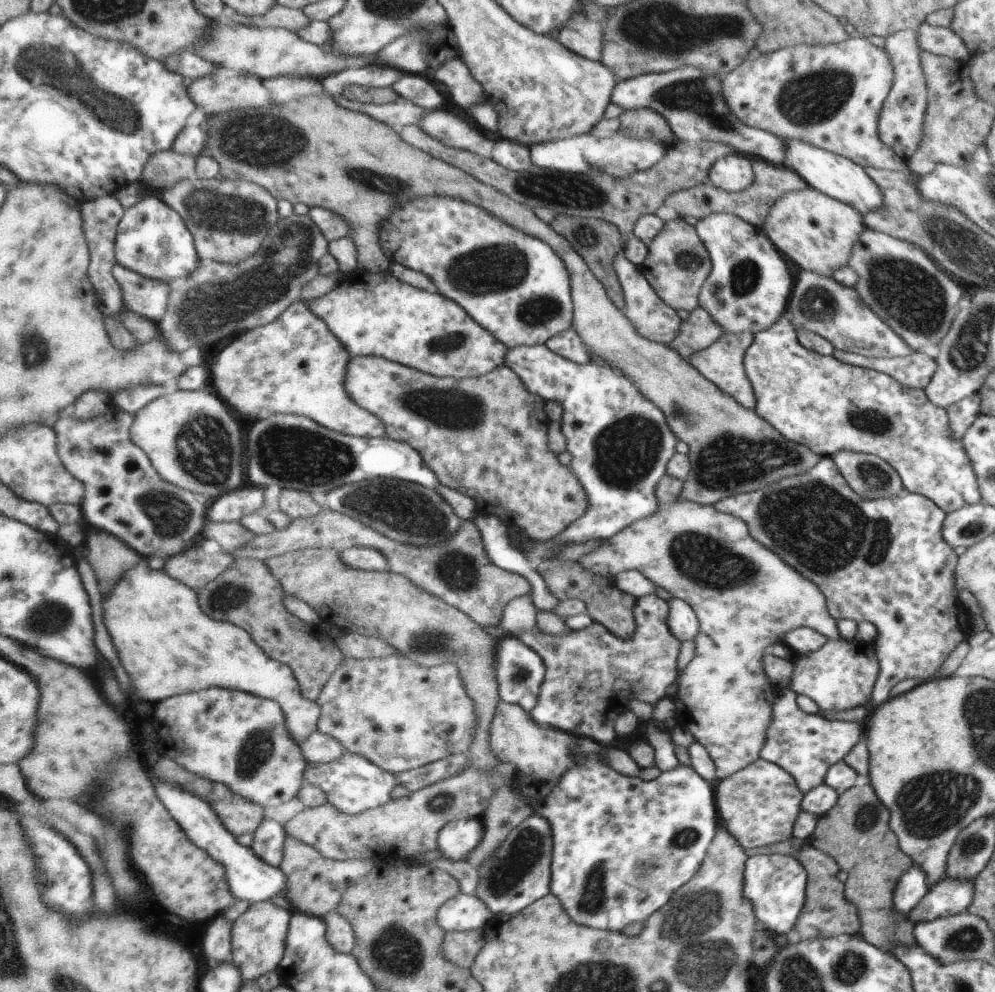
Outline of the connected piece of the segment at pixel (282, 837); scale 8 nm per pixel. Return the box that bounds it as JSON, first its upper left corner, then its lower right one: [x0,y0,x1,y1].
[252,817,289,867]

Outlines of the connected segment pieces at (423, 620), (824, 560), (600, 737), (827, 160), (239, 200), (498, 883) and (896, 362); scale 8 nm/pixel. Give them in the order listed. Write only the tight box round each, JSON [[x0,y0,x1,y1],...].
[[265,547,502,771],[712,457,969,723],[511,594,679,747],[782,139,883,215],[160,177,279,265],[475,812,552,919],[834,350,936,389]]

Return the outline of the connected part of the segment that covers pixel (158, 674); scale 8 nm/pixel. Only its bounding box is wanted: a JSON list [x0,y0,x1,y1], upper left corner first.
[103,559,322,744]

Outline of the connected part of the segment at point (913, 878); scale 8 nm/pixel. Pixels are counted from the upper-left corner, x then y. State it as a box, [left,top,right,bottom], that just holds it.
[893,867,927,918]

